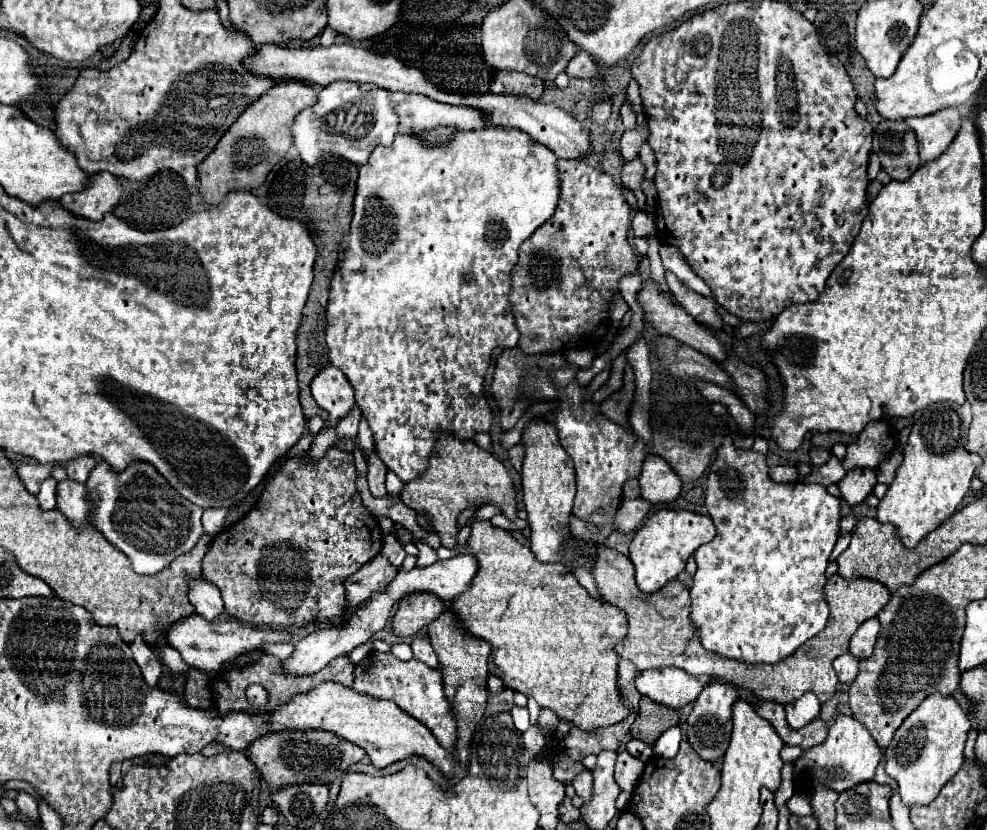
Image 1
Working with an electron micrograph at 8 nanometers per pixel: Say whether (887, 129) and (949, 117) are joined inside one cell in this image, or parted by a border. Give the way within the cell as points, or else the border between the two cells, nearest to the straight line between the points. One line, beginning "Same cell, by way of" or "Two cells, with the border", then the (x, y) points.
Two cells, with the border (904, 120), (904, 122), (915, 132), (921, 163)

